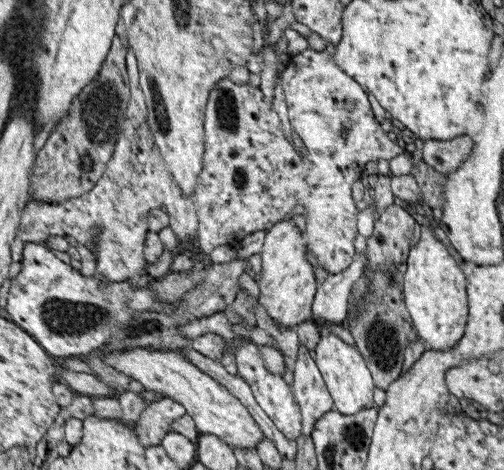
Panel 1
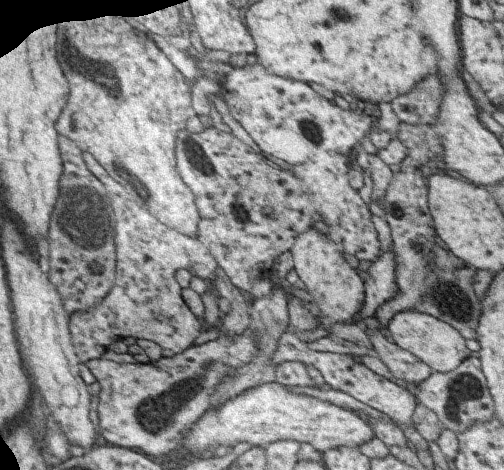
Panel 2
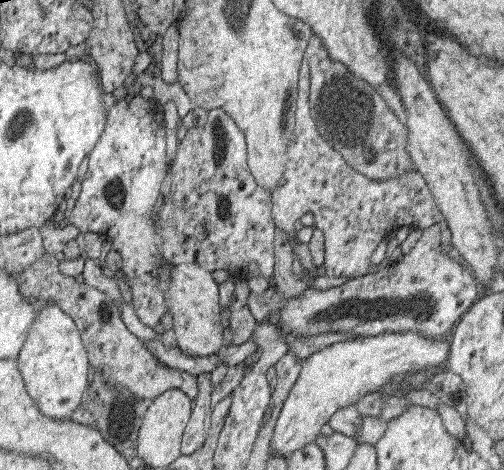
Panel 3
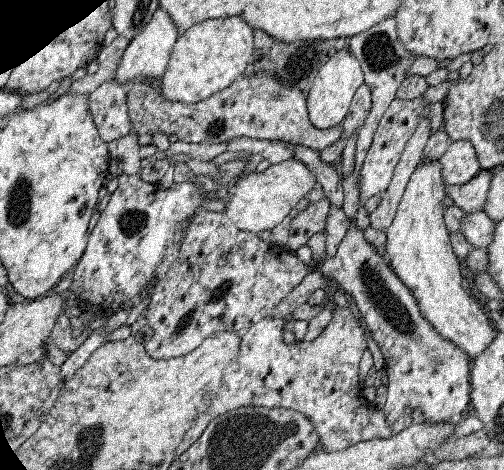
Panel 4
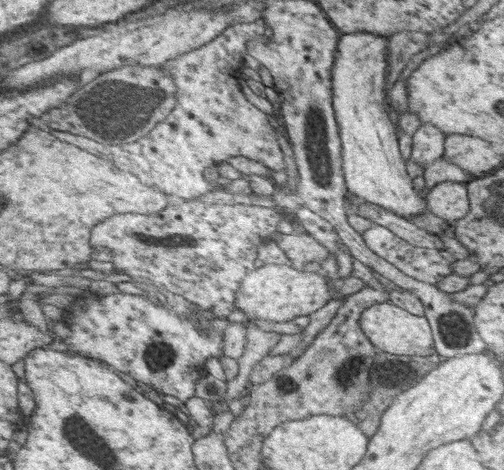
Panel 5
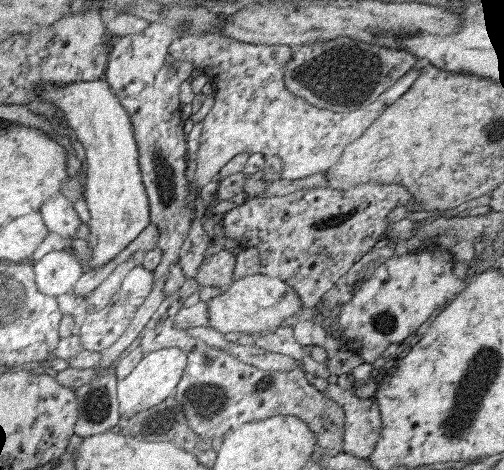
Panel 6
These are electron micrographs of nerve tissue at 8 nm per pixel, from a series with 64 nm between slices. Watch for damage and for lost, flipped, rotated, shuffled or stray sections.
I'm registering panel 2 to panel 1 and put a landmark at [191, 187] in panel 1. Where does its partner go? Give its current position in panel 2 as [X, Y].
[194, 238]

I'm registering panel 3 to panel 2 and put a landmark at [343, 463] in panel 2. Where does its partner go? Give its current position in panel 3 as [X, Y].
[313, 466]

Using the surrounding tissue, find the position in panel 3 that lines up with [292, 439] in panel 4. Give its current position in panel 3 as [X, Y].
[373, 150]

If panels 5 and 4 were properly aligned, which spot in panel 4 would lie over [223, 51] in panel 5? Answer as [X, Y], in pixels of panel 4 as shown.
[364, 422]

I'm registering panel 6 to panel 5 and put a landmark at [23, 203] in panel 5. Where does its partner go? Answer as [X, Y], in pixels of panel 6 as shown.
[461, 135]

